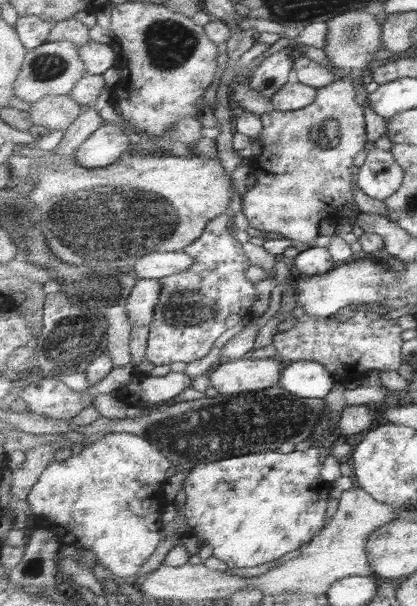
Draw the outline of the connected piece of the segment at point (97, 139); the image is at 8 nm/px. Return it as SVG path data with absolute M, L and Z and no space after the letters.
M105 124L77 149L74 157L81 166L103 168L121 160L130 143L134 142L117 124Z

